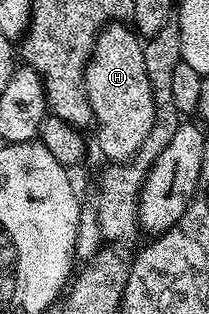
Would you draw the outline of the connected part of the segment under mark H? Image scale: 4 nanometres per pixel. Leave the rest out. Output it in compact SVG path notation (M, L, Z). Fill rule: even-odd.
M111 22L98 33L94 55L86 64L84 86L98 128L99 150L110 162L134 159L154 125L154 91L144 70L144 44L133 27Z

